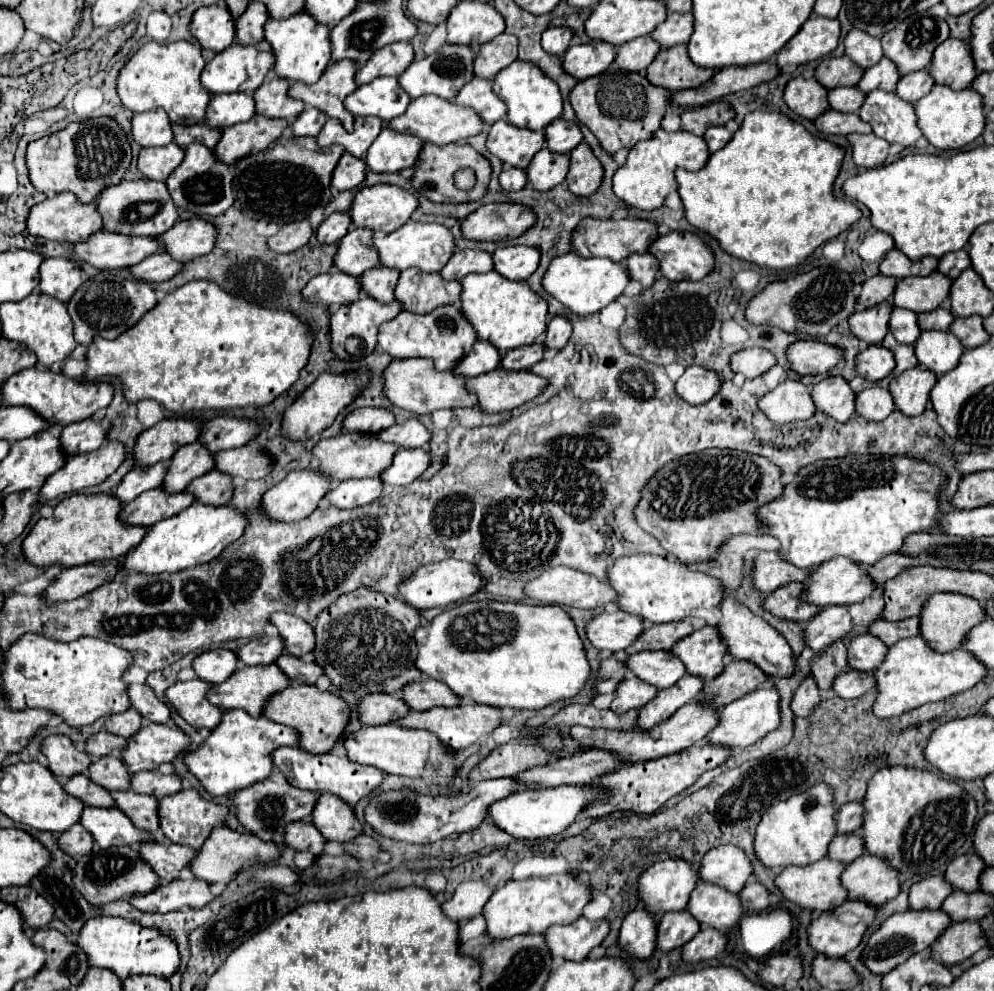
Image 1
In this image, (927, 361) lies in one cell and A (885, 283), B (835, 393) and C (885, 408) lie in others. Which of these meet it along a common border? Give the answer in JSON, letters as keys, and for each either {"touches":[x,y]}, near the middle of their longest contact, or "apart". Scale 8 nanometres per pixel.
{"A":"apart","B":"apart","C":"apart"}

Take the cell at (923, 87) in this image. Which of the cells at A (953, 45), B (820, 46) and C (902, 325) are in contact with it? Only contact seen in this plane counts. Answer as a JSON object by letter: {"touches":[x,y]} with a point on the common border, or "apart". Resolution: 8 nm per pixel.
{"A":{"touches":[930,76]},"B":"apart","C":"apart"}

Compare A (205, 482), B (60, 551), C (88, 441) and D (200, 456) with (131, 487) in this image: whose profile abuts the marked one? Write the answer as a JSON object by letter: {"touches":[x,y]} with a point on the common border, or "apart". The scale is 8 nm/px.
{"A":"apart","B":{"touches":[117,499]},"C":"apart","D":{"touches":[165,473]}}

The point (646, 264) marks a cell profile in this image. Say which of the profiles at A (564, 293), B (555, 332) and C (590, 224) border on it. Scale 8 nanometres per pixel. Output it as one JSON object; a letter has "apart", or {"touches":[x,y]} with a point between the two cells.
{"A":{"touches":[626,271]},"B":"apart","C":{"touches":[634,253]}}

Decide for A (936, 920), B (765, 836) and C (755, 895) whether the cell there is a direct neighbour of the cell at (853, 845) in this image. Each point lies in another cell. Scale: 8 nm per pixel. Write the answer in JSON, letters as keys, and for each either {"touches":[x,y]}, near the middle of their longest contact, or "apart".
{"A":"apart","B":{"touches":[829,844]},"C":"apart"}

